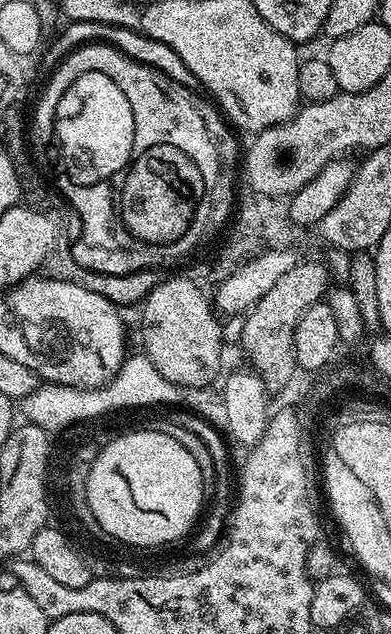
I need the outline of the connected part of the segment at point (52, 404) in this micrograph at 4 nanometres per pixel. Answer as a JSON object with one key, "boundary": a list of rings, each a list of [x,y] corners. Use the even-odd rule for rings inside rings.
{"boundary":[[[143,354],[132,356],[121,363],[118,374],[107,384],[98,388],[75,388],[61,384],[41,383],[22,401],[23,419],[27,423],[56,434],[71,424],[80,424],[83,420],[92,420],[95,416],[104,416],[107,412],[116,412],[119,408],[144,408],[147,404],[172,404],[180,396],[181,389],[171,384]]]}

